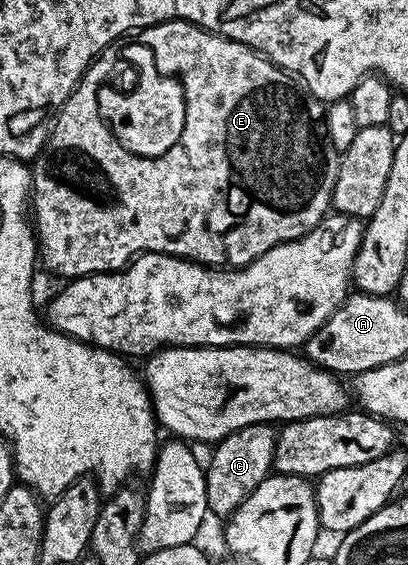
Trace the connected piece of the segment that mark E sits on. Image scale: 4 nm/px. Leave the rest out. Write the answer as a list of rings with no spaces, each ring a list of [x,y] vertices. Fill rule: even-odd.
[[[170,19],[168,23],[153,25],[157,33],[157,51],[151,45],[151,57],[155,59],[155,65],[173,80],[173,73],[177,73],[177,119],[178,123],[169,145],[169,155],[129,155],[119,149],[119,145],[113,141],[113,137],[107,133],[107,129],[101,125],[97,109],[95,109],[95,87],[97,83],[116,82],[121,75],[121,64],[119,62],[119,48],[112,45],[103,50],[98,60],[88,67],[81,81],[75,87],[75,92],[58,108],[54,116],[55,128],[51,136],[46,136],[43,149],[35,156],[31,167],[31,194],[29,196],[29,207],[33,212],[33,230],[37,236],[37,255],[43,263],[55,275],[67,275],[68,280],[77,279],[81,275],[100,275],[106,271],[121,271],[137,255],[143,255],[147,251],[161,253],[162,255],[176,255],[179,259],[189,259],[193,263],[201,263],[205,267],[218,267],[220,269],[244,267],[253,262],[261,253],[273,249],[275,245],[287,243],[290,239],[300,239],[305,233],[312,231],[317,224],[328,214],[332,206],[334,182],[337,181],[339,169],[340,152],[335,151],[330,141],[325,118],[325,105],[309,88],[303,86],[302,82],[290,71],[266,59],[264,55],[238,43],[232,39],[226,39],[223,35],[213,35],[196,23],[187,23],[184,19]],[[223,175],[231,175],[227,179],[227,187],[231,191],[243,191],[247,183],[259,196],[255,203],[259,207],[272,207],[275,211],[267,211],[256,219],[235,219],[232,223],[219,223],[211,231],[211,210],[215,207],[215,191],[223,187]]]

